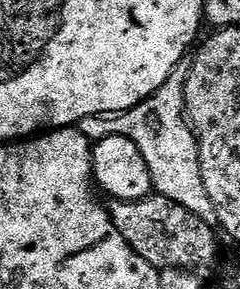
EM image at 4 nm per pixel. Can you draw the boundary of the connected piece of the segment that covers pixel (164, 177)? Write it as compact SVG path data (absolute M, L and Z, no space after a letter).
M180 65L168 77L168 81L164 81L164 85L160 85L160 89L156 89L156 93L152 93L140 105L120 115L93 115L83 119L80 130L91 137L129 135L132 141L136 141L136 149L140 149L144 161L148 161L154 191L168 197L168 201L176 201L176 205L184 205L184 209L214 225L218 218L214 212L212 197L208 197L208 189L204 189L198 136L194 134L194 129L186 118L184 85L187 74L187 68Z

